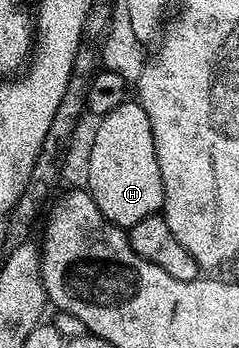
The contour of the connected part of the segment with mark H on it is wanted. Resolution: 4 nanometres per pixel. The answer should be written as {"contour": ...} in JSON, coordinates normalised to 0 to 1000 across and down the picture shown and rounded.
{"contour":[[[565,287],[506,296],[473,310],[473,322],[427,330],[410,351],[381,434],[364,443],[356,534],[406,598],[423,598],[423,621],[439,621],[439,632],[481,649],[540,655],[682,601],[674,483],[657,471],[640,368],[607,310]]]}

